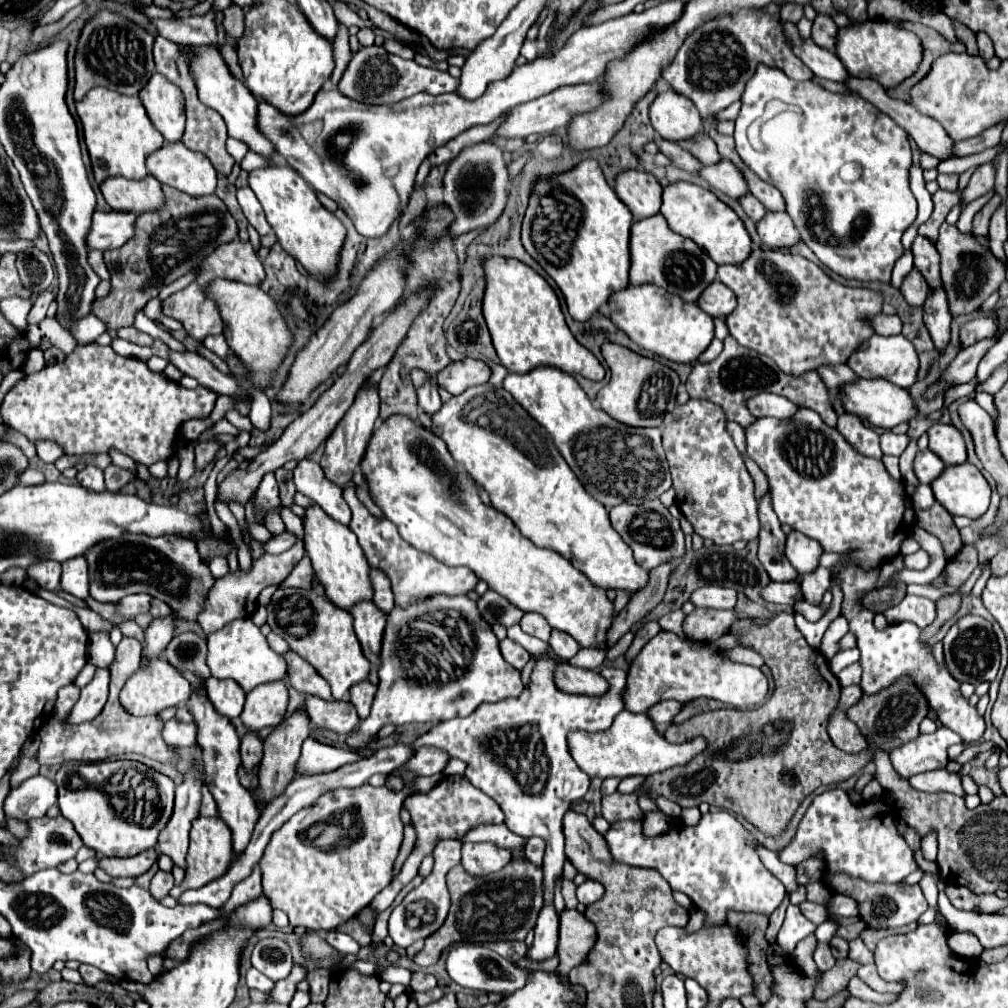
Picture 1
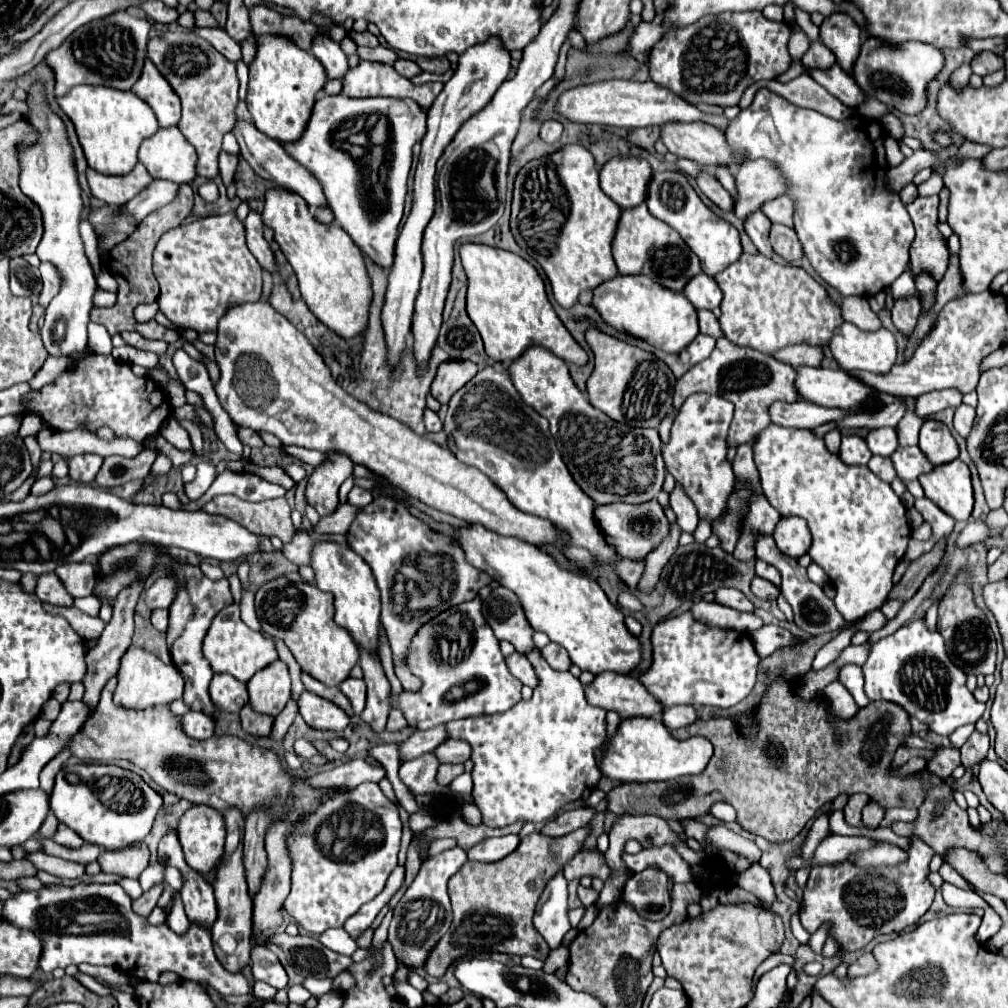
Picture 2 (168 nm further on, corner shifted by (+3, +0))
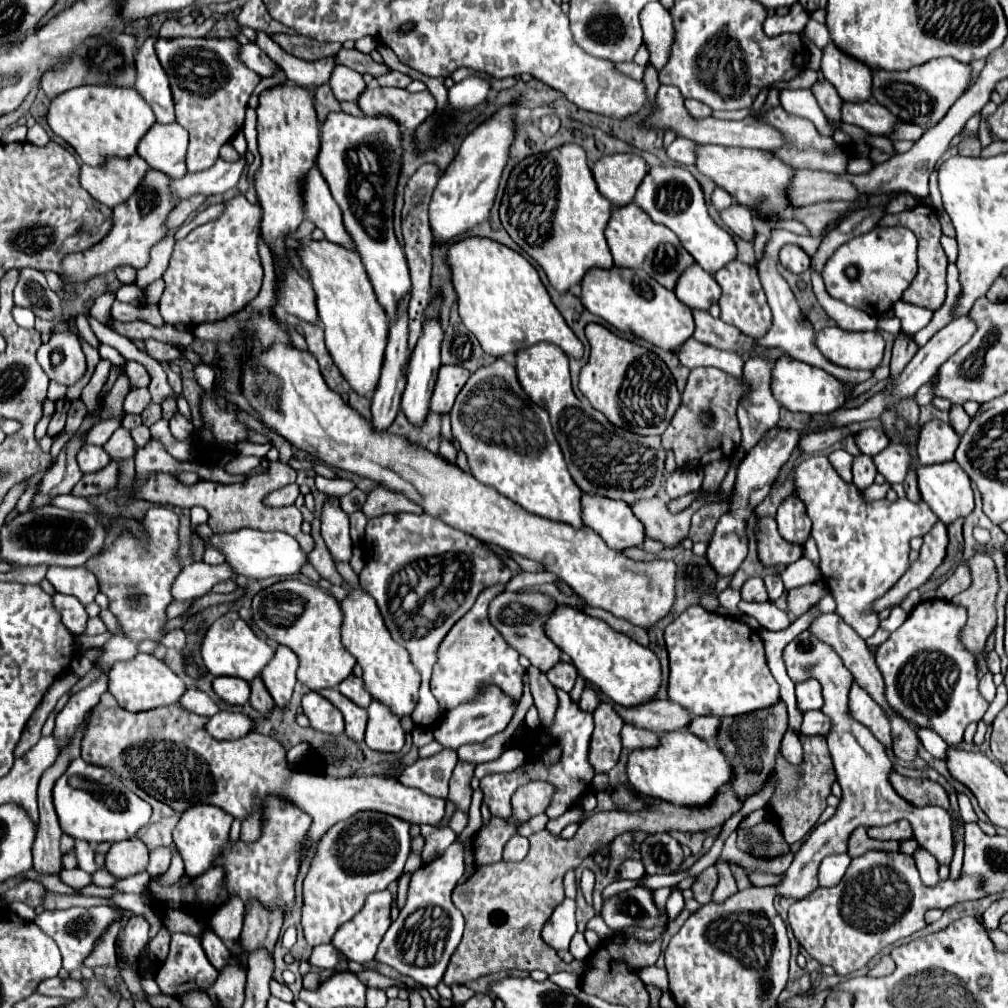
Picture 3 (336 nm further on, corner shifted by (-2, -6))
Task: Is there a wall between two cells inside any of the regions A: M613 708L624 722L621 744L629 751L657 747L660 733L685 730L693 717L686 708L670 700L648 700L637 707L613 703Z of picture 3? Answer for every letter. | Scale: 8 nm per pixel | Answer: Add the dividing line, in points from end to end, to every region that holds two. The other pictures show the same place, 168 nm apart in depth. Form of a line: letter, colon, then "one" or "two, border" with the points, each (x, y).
A: two, border (624, 723), (649, 729), (657, 735)

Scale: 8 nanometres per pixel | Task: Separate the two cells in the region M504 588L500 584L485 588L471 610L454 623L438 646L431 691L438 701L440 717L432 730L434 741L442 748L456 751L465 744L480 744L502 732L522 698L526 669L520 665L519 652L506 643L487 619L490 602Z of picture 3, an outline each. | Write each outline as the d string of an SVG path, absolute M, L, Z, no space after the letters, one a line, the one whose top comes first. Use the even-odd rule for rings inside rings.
M505 585L485 588L471 610L454 623L437 649L437 660L431 675L431 691L439 704L439 715L445 715L461 704L476 700L484 687L494 685L517 705L524 692L526 669L520 665L519 652L514 650L487 619L490 602L504 591Z
M491 685L484 687L482 695L476 700L461 704L454 710L441 715L437 723L433 725L434 741L442 748L453 749L454 751L465 744L480 744L505 730L510 724L515 711L515 705L506 693L503 693L498 687Z

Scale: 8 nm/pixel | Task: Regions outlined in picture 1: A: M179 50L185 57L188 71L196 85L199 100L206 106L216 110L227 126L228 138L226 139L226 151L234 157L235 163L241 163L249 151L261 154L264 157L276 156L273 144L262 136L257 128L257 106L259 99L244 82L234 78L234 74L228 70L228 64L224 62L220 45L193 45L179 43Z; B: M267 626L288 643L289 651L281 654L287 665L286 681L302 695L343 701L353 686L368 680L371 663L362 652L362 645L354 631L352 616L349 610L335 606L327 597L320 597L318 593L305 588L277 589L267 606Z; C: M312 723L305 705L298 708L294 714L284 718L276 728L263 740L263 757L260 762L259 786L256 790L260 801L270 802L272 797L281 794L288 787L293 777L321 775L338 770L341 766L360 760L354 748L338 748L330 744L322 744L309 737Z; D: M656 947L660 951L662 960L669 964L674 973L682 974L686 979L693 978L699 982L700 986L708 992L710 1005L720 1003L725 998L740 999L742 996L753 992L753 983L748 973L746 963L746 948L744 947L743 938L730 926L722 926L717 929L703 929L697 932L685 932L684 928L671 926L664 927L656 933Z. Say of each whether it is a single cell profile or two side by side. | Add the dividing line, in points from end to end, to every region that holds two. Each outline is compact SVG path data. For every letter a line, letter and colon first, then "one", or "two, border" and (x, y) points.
A: two, border (228, 137), (233, 136), (241, 139), (250, 150)
B: two, border (289, 650), (291, 649), (302, 657), (329, 685), (332, 698)
C: two, border (308, 736), (302, 742), (300, 753), (292, 767), (294, 775)
D: one

